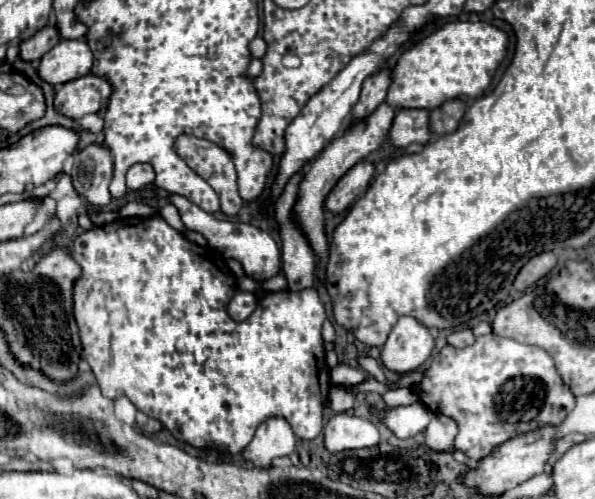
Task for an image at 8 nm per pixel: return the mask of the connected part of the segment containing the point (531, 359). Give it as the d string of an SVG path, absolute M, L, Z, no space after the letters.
M494 332L478 336L476 342L466 348L454 348L446 344L434 356L430 368L424 370L424 378L420 380L416 394L420 402L424 402L432 412L456 418L458 422L456 450L464 452L472 460L486 458L494 448L498 448L502 442L518 434L526 434L542 426L558 426L566 418L566 414L574 408L574 394L562 382L550 354L546 354L538 346L520 344L512 338L502 338Z

